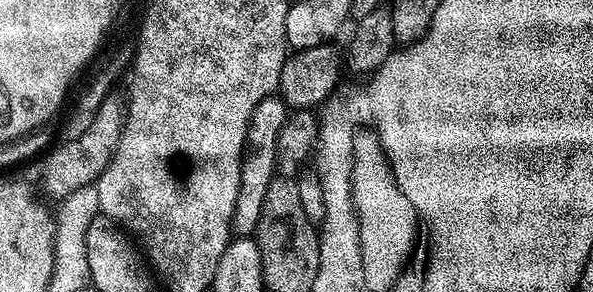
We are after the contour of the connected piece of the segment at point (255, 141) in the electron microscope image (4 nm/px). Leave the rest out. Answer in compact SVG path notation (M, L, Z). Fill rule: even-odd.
M276 95L262 99L262 103L254 107L252 124L248 126L246 152L243 161L240 162L240 186L232 215L232 231L236 237L252 237L265 216L262 203L266 199L266 187L270 187L273 177L277 176L278 131L282 131L282 123L287 119L289 112L288 106Z

